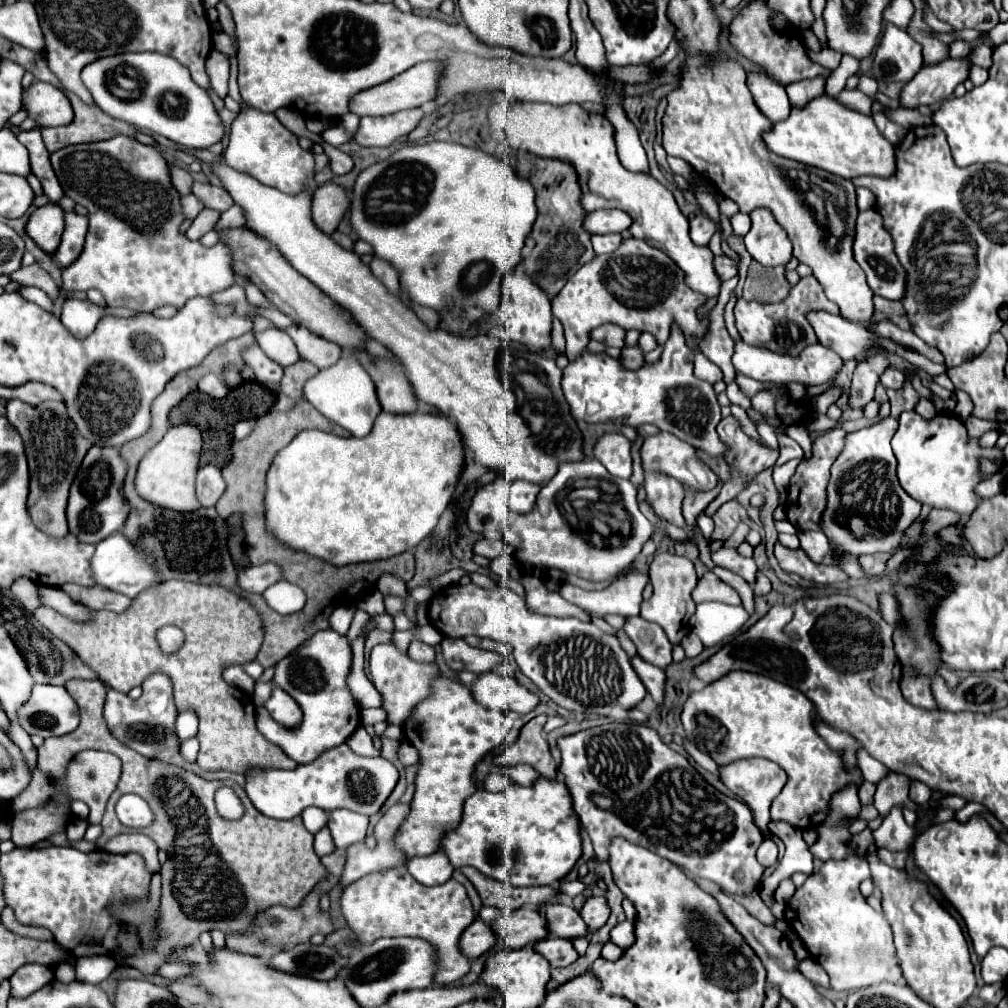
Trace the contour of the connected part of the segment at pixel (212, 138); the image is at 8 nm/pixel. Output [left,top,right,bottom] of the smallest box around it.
[82,51,222,149]

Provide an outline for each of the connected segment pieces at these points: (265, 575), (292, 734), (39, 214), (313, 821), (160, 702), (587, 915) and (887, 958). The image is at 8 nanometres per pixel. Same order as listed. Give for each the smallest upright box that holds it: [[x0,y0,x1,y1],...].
[[236,563,282,593],[256,629,360,765],[26,203,64,255],[302,807,328,833],[104,673,246,787],[580,897,610,933],[786,859,904,991]]

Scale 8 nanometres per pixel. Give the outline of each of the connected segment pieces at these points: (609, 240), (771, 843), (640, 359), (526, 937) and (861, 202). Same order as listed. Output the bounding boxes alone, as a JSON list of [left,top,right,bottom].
[[592,235,622,255],[758,837,778,867],[620,347,644,371],[490,907,546,949],[856,187,874,211]]

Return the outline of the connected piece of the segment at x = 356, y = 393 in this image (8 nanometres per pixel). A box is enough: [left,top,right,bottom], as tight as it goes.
[304,355,382,437]

